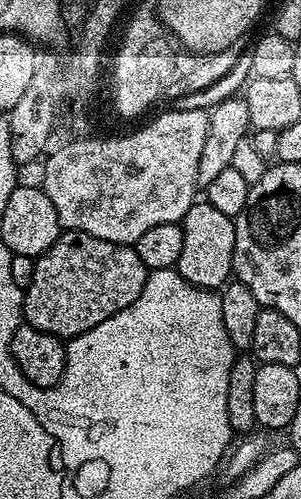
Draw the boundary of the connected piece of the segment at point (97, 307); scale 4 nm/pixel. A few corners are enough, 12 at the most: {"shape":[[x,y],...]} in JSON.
{"shape":[[66,229],[34,260],[23,317],[62,339],[131,307],[136,248]]}

